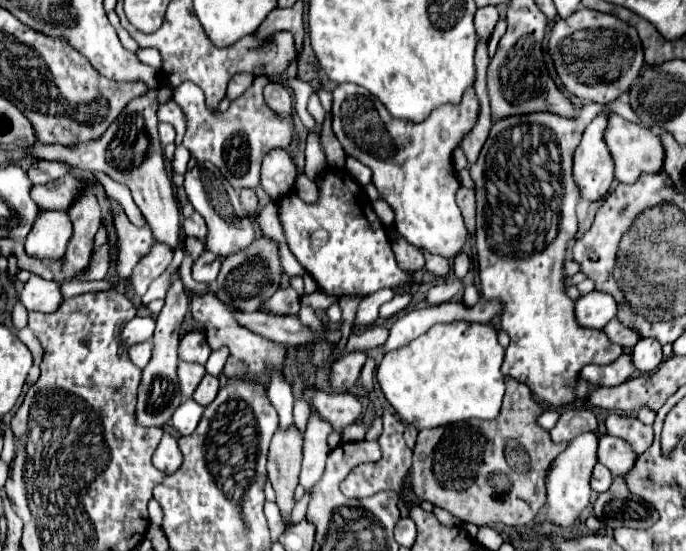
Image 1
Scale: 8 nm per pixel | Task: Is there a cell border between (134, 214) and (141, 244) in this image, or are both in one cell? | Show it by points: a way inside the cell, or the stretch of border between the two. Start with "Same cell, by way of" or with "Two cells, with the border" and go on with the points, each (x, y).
Two cells, with the border (107, 196), (112, 196), (121, 204), (125, 214), (127, 214), (133, 224), (140, 228), (147, 224)

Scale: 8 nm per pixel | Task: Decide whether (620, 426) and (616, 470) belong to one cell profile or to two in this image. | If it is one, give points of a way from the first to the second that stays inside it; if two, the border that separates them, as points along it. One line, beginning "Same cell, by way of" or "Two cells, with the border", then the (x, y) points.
Two cells, with the border (604, 432), (610, 434), (611, 436), (626, 440), (633, 447), (633, 450), (637, 454)

